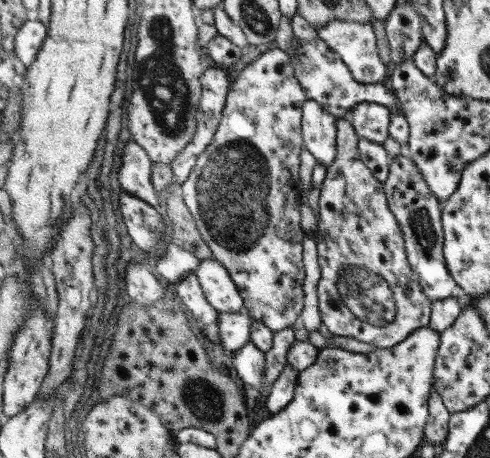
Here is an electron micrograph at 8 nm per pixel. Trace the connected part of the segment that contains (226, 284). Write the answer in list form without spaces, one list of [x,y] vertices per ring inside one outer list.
[[[216,258],[203,260],[195,273],[206,298],[220,313],[237,313],[245,309],[245,297],[241,295],[241,289],[221,261]]]

